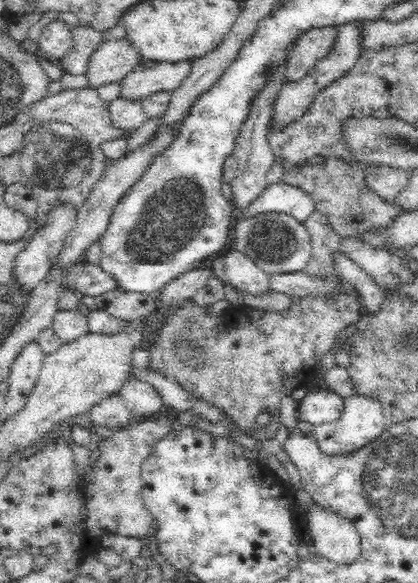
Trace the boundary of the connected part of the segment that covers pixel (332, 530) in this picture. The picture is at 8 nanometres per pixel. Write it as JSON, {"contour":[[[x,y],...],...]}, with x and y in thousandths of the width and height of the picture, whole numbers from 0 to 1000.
{"contour":[[[756,861],[734,871],[734,906],[758,947],[806,967],[835,967],[864,947],[849,901]]]}

